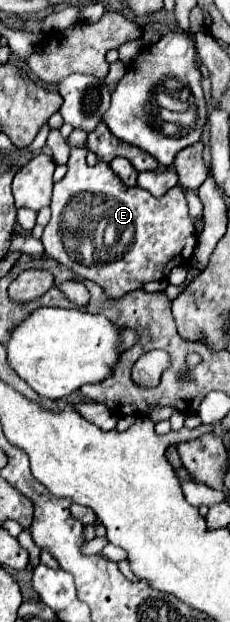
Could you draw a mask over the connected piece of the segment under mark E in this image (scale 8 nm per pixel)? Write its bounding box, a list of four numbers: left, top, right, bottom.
[41,147,195,299]

